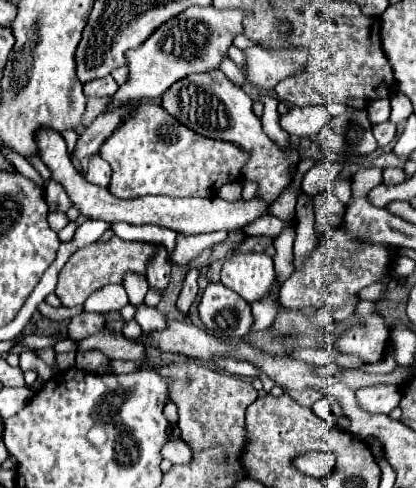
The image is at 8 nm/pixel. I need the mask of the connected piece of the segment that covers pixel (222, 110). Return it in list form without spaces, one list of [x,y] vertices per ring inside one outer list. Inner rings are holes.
[[[221,71],[197,73],[189,75],[187,79],[181,79],[165,91],[161,105],[169,115],[179,119],[185,127],[193,129],[195,133],[235,143],[243,151],[247,151],[249,161],[243,167],[241,183],[257,183],[257,197],[265,203],[273,203],[279,197],[279,193],[291,183],[291,169],[301,161],[299,153],[291,147],[281,149],[267,137],[267,133],[261,127],[261,119],[251,109],[251,97],[243,89],[235,87]]]

